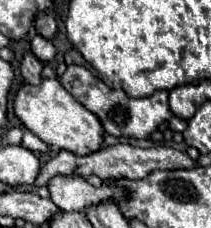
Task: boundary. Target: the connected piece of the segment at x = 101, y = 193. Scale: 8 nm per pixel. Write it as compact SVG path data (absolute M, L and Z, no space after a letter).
M55 176L49 182L49 194L51 200L67 212L81 212L83 208L101 202L101 200L111 200L115 196L123 196L127 200L127 192L123 188L111 188L111 184L103 184L101 188L93 188L85 178L79 176Z

